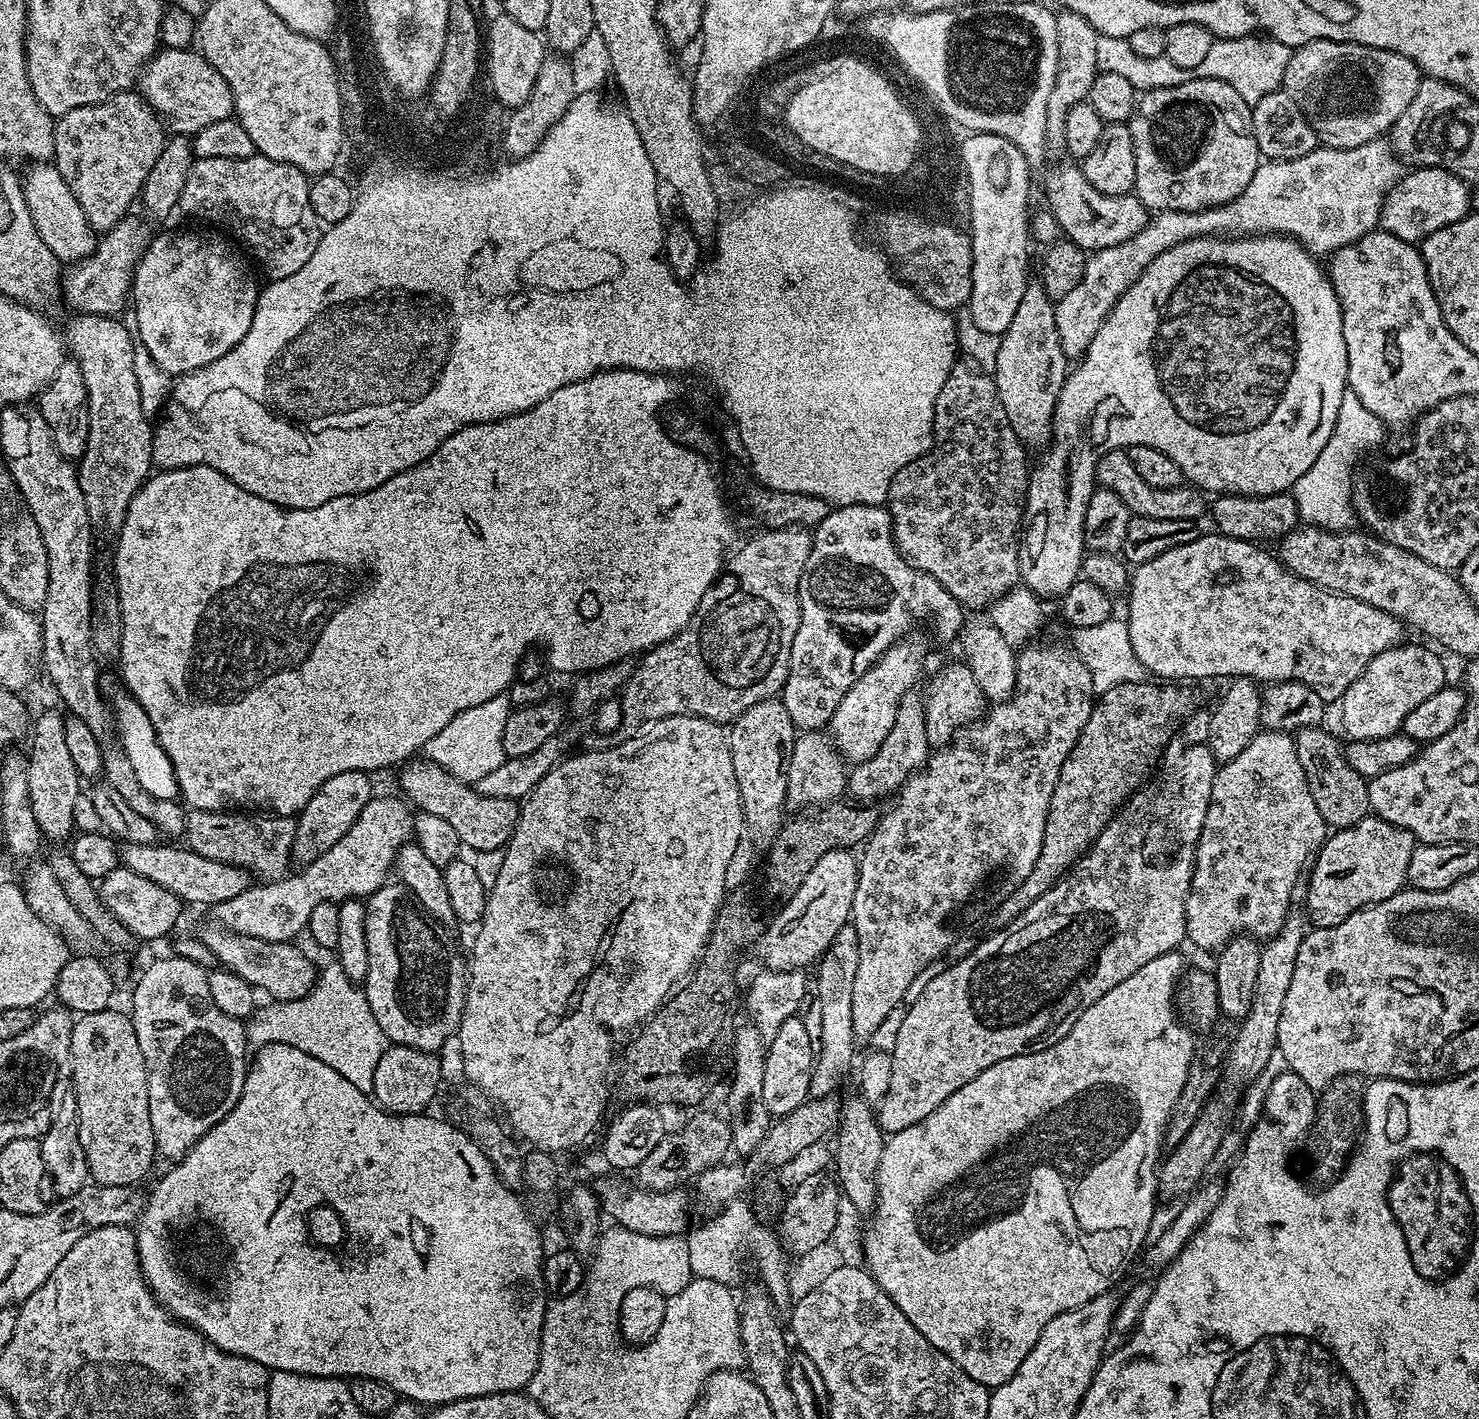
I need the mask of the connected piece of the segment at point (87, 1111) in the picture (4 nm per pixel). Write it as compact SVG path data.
M112 1011L83 1013L72 1026L72 1041L69 1044L69 1053L70 1061L72 1060L72 1084L76 1087L76 1093L74 1093L76 1102L76 1129L80 1135L80 1145L88 1163L91 1179L98 1185L118 1184L132 1186L135 1185L135 1180L140 1180L147 1174L148 1167L152 1164L152 1152L154 1156L152 1123L150 1122L150 1110L148 1109L148 1069L144 1067L142 1050L138 1046L138 1038L134 1034L134 1026L131 1019L125 1013L123 1016L120 1012Z

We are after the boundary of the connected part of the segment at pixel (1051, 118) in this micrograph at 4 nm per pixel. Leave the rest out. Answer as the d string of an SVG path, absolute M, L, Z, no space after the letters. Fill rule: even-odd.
M1067 10L1056 12L1056 29L1058 30L1058 70L1054 74L1054 86L1050 90L1050 98L1046 104L1046 138L1044 146L1049 157L1064 156L1066 146L1066 114L1071 107L1083 104L1090 94L1090 86L1094 86L1094 78L1100 71L1098 66L1098 38L1100 33L1082 18L1082 14L1074 14Z

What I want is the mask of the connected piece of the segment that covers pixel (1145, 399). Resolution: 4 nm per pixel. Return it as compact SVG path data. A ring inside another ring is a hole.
M1217 234L1195 236L1186 242L1178 242L1158 254L1158 258L1154 258L1154 262L1150 262L1150 266L1142 270L1142 274L1129 286L1126 294L1118 298L1102 326L1098 326L1098 334L1094 334L1090 346L1079 357L1077 364L1080 365L1077 368L1075 365L1064 379L1052 415L1052 434L1046 448L1048 453L1044 460L1037 464L1035 461L1028 478L1028 493L1024 495L1022 539L1019 541L1018 558L1023 587L1040 598L1060 598L1081 575L1082 561L1086 555L1086 506L1096 484L1096 467L1101 458L1115 448L1127 450L1136 444L1154 446L1154 450L1162 450L1162 454L1167 454L1176 463L1189 485L1205 493L1212 492L1211 494L1229 492L1239 496L1269 496L1286 492L1296 485L1298 478L1302 478L1306 470L1310 470L1310 466L1314 466L1318 454L1322 454L1322 446L1326 446L1326 442L1330 442L1330 434L1334 434L1334 422L1338 422L1338 406L1342 406L1342 398L1348 388L1348 355L1346 338L1342 334L1340 299L1321 261L1319 264L1316 260L1319 259L1291 236L1257 234L1229 238L1227 235Z

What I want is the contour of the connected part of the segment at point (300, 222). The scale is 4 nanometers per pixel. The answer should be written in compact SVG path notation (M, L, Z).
M259 154L237 160L193 159L178 208L204 224L221 228L216 229L221 233L229 232L224 234L237 245L245 244L273 282L302 270L320 241L322 225L310 206L309 183L309 177L298 166L274 162Z

